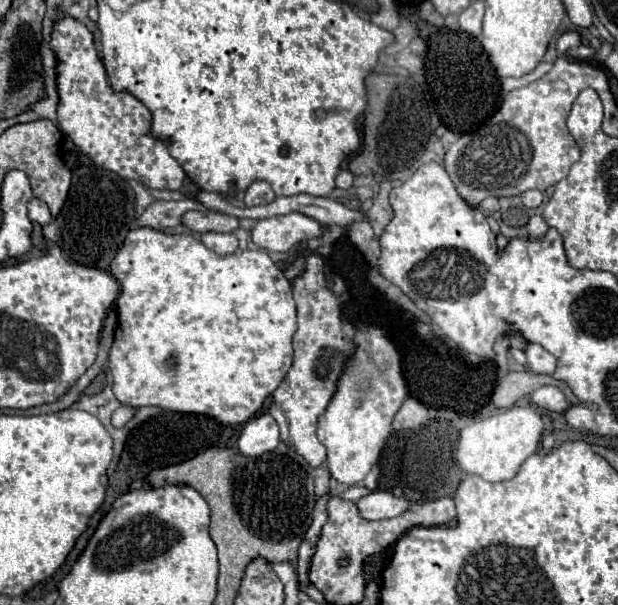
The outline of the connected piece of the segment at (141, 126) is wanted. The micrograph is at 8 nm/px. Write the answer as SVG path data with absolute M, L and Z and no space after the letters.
M72 18L56 22L52 32L52 48L58 56L58 122L62 132L104 170L112 170L122 178L136 180L150 188L180 188L186 178L180 164L170 158L164 142L148 136L148 108L130 94L112 92L106 82L106 70L96 54L94 36L86 30L86 26Z

